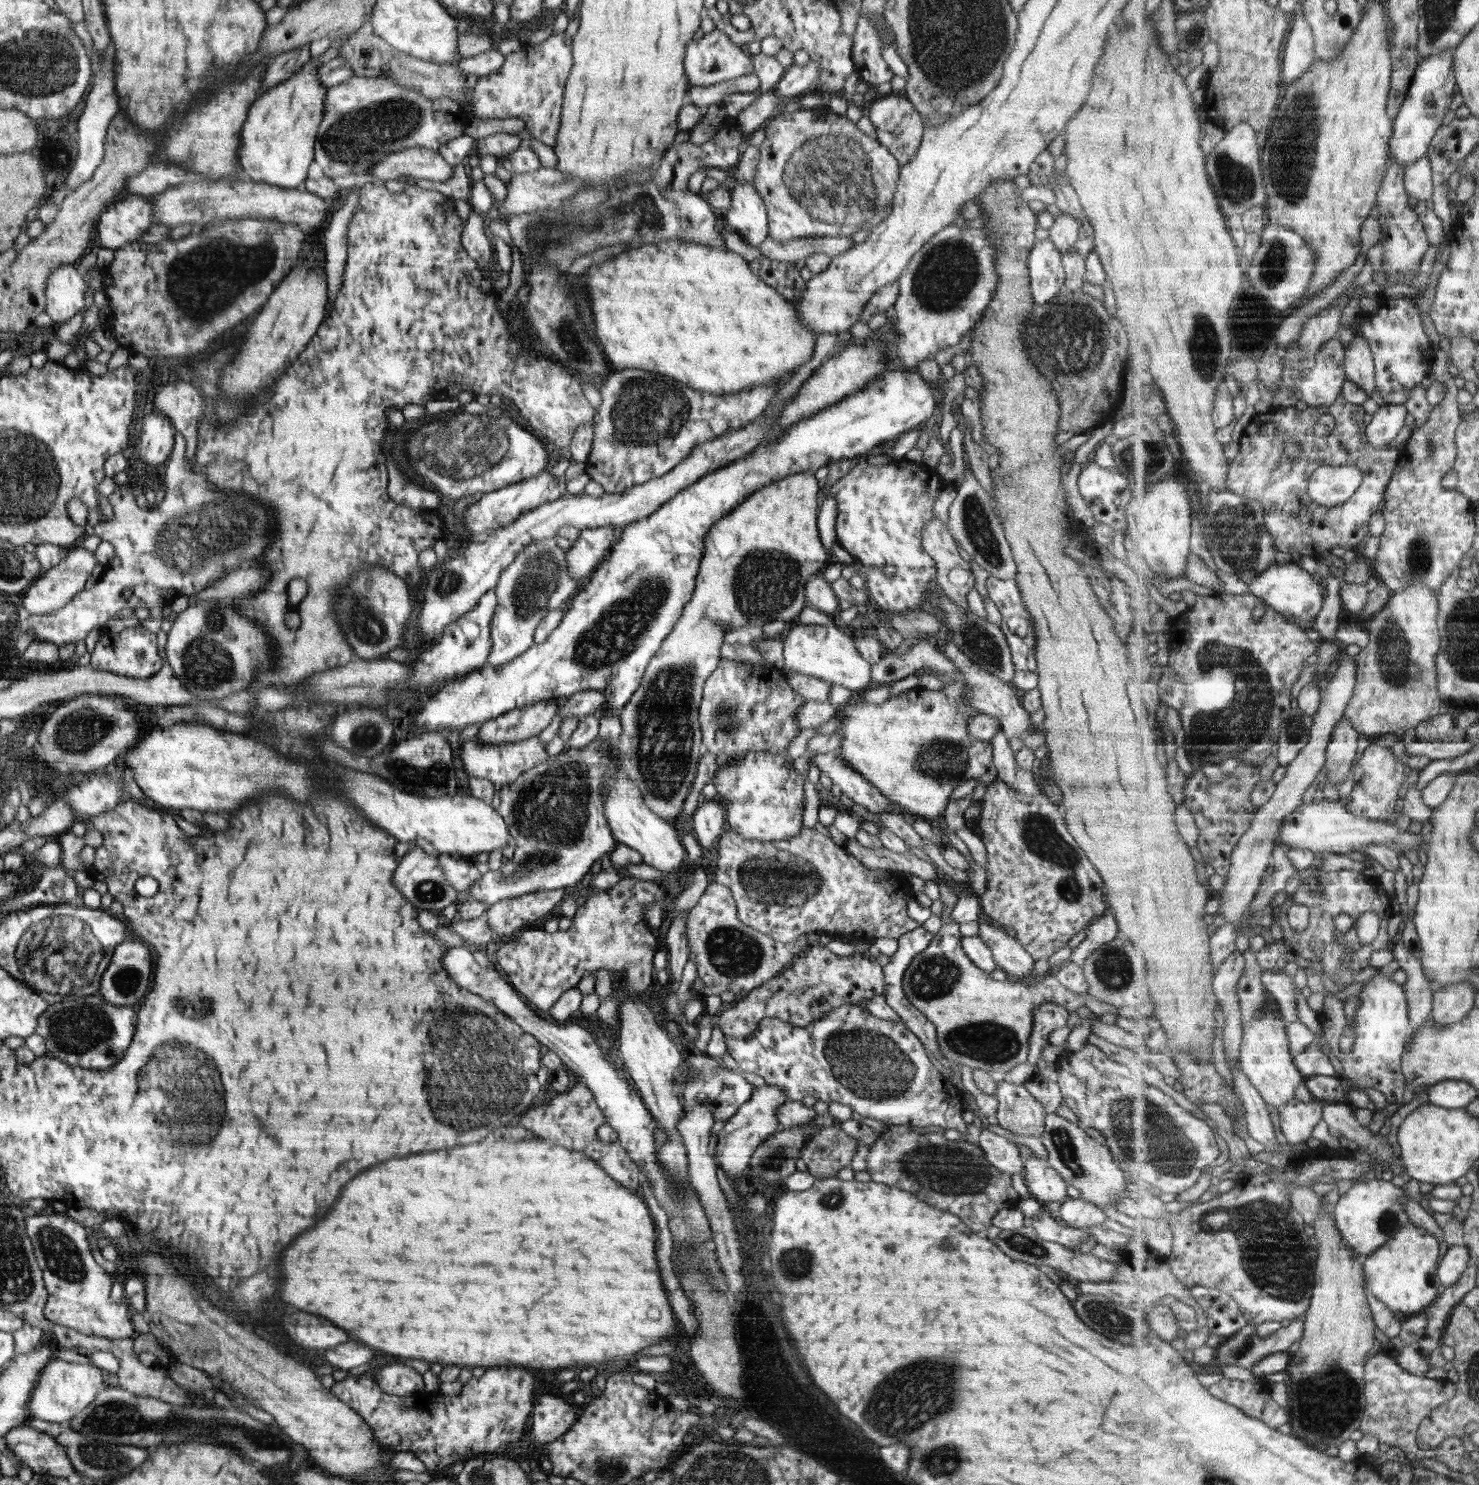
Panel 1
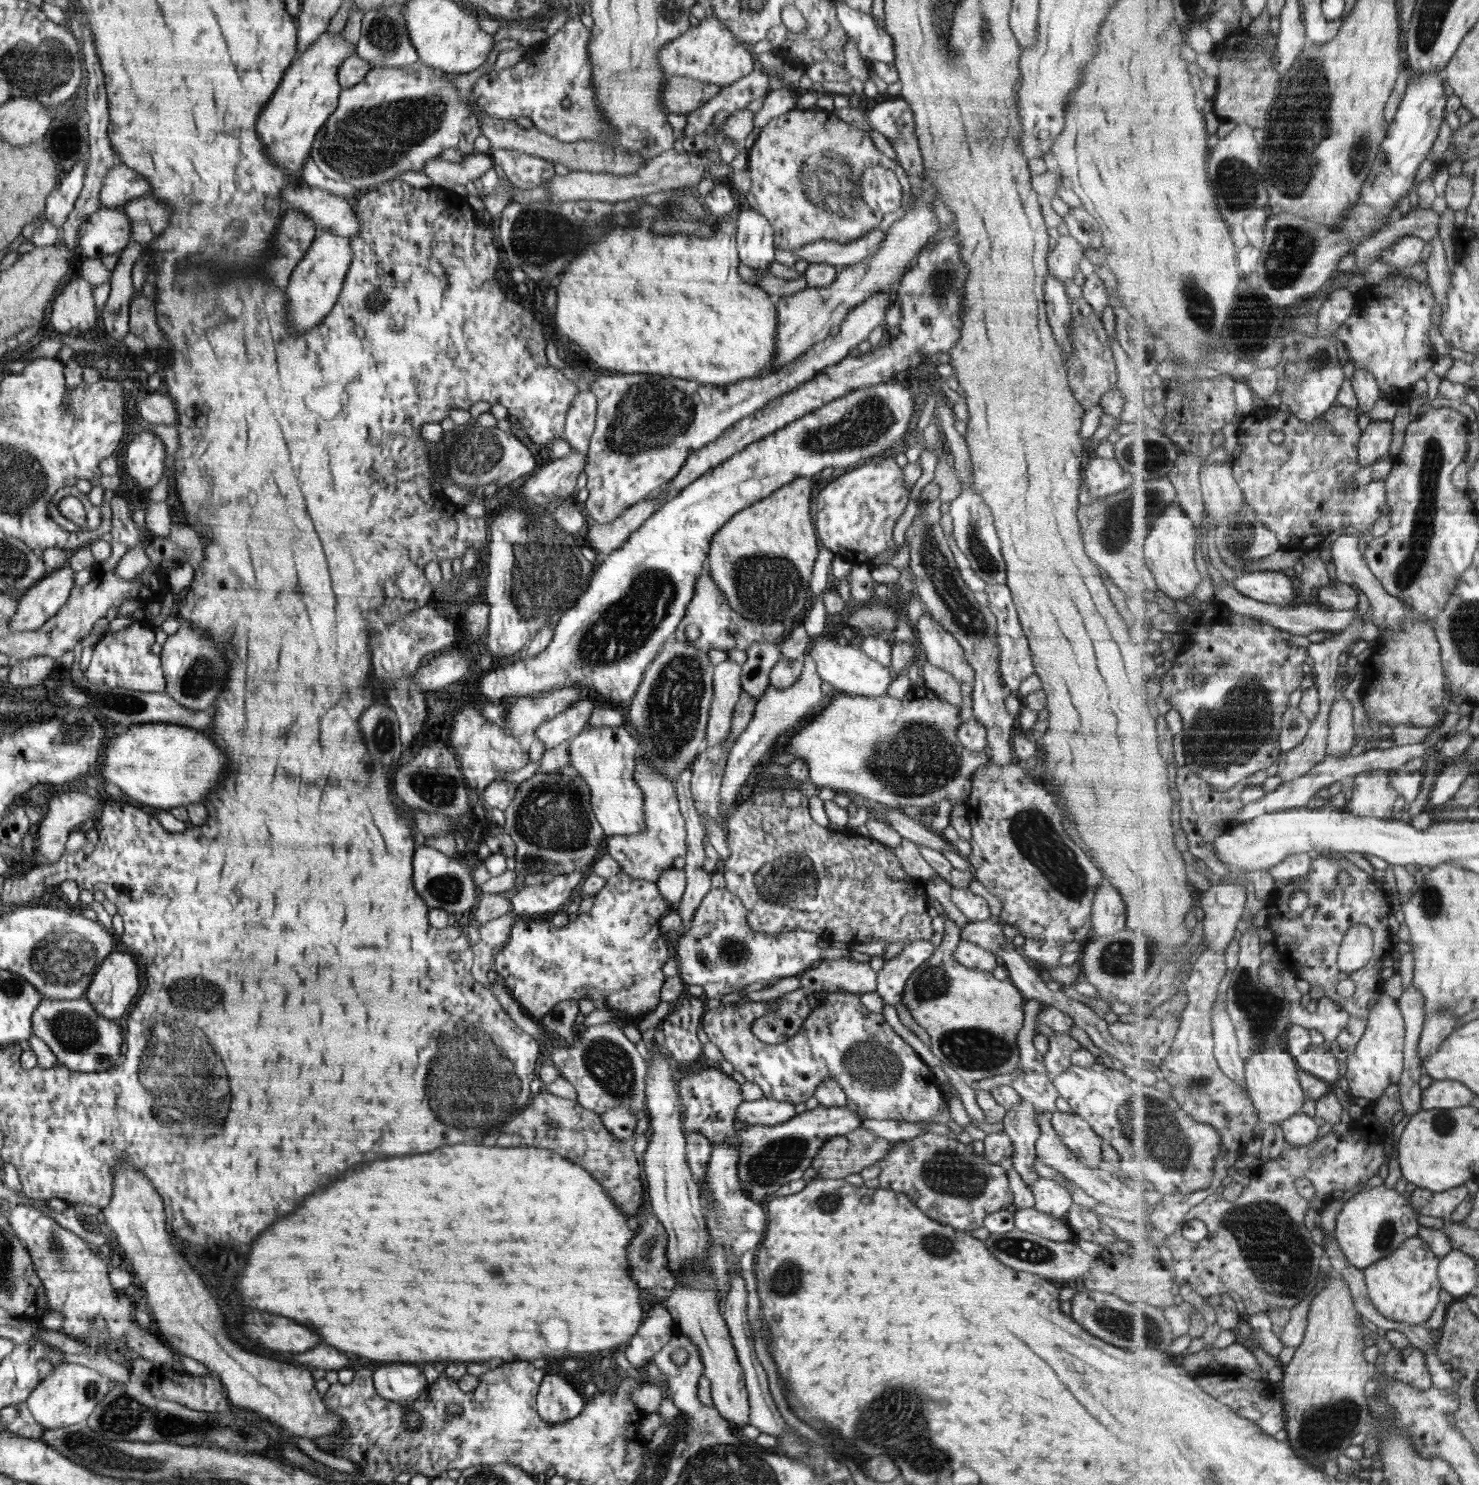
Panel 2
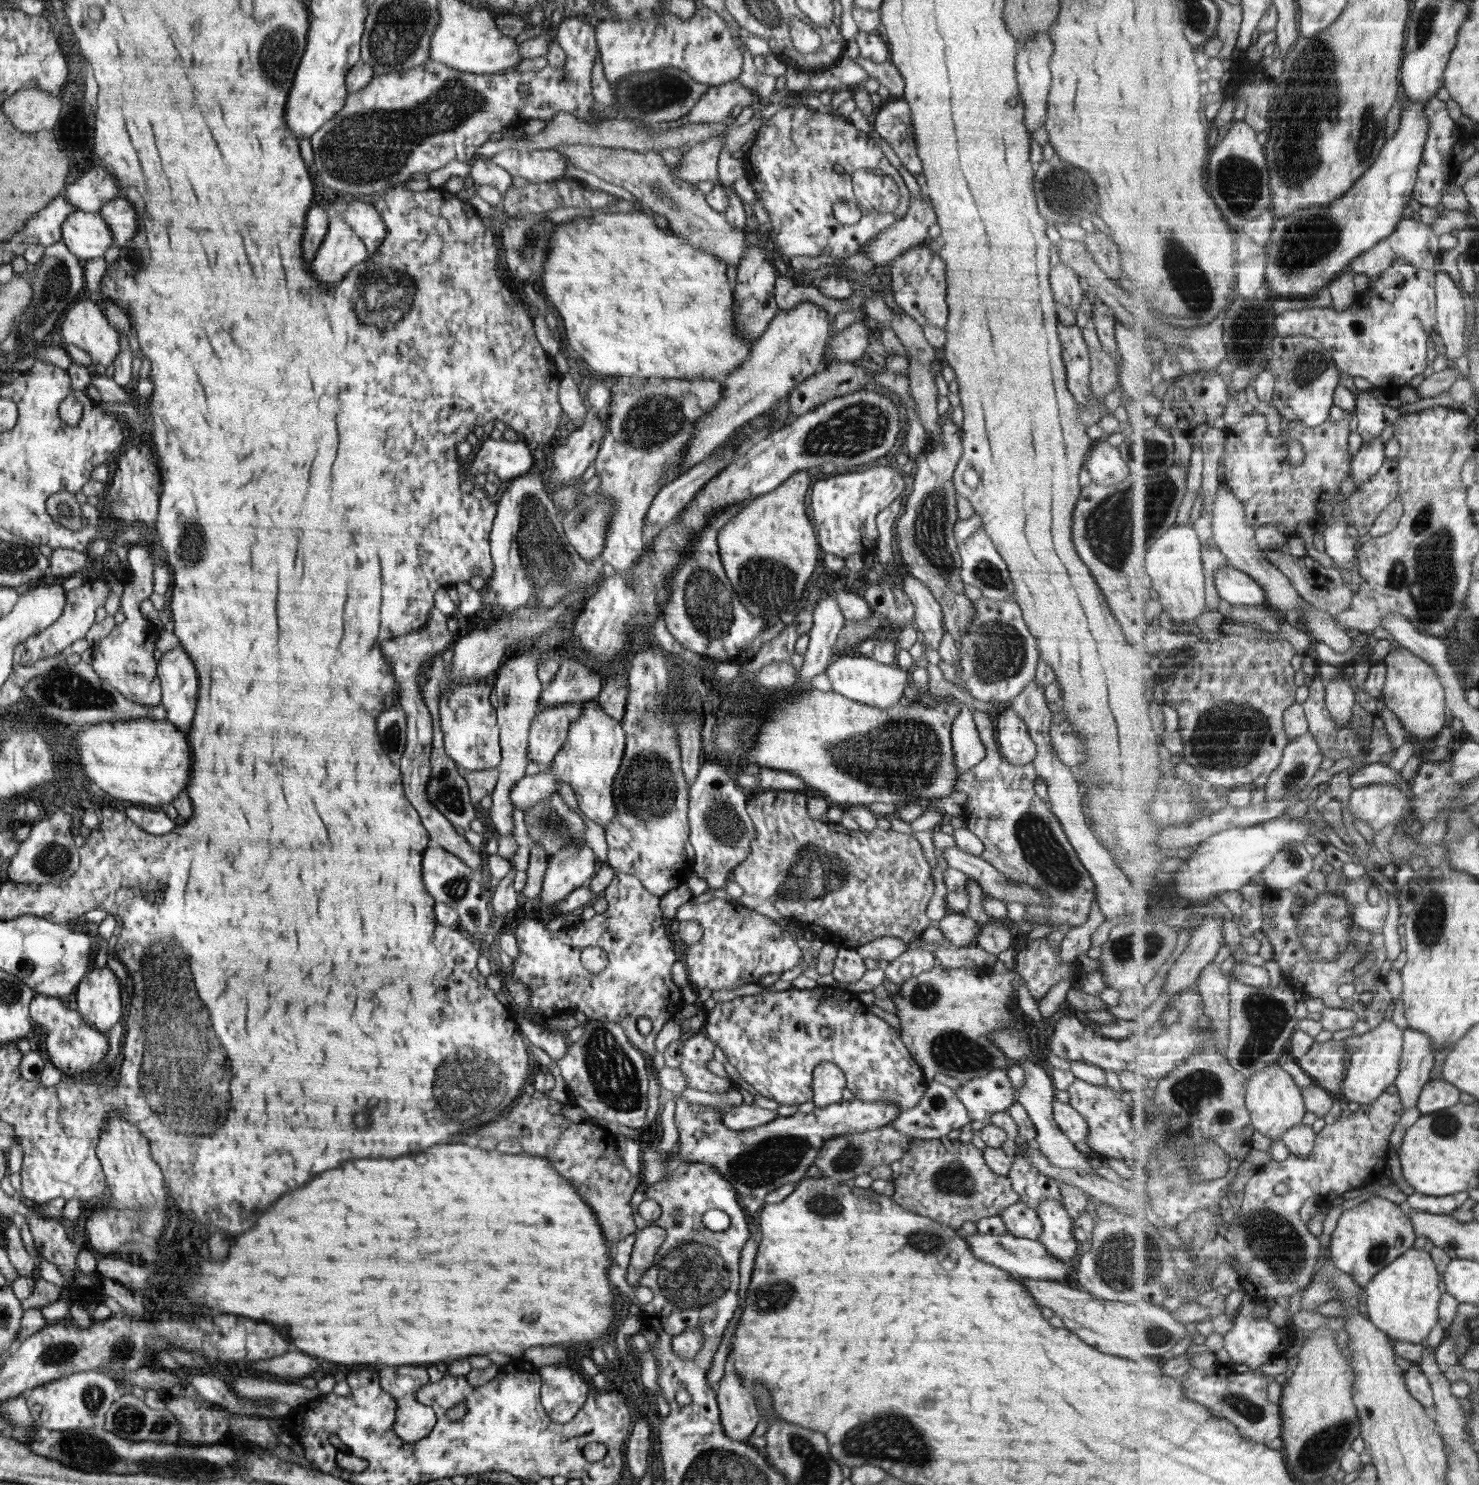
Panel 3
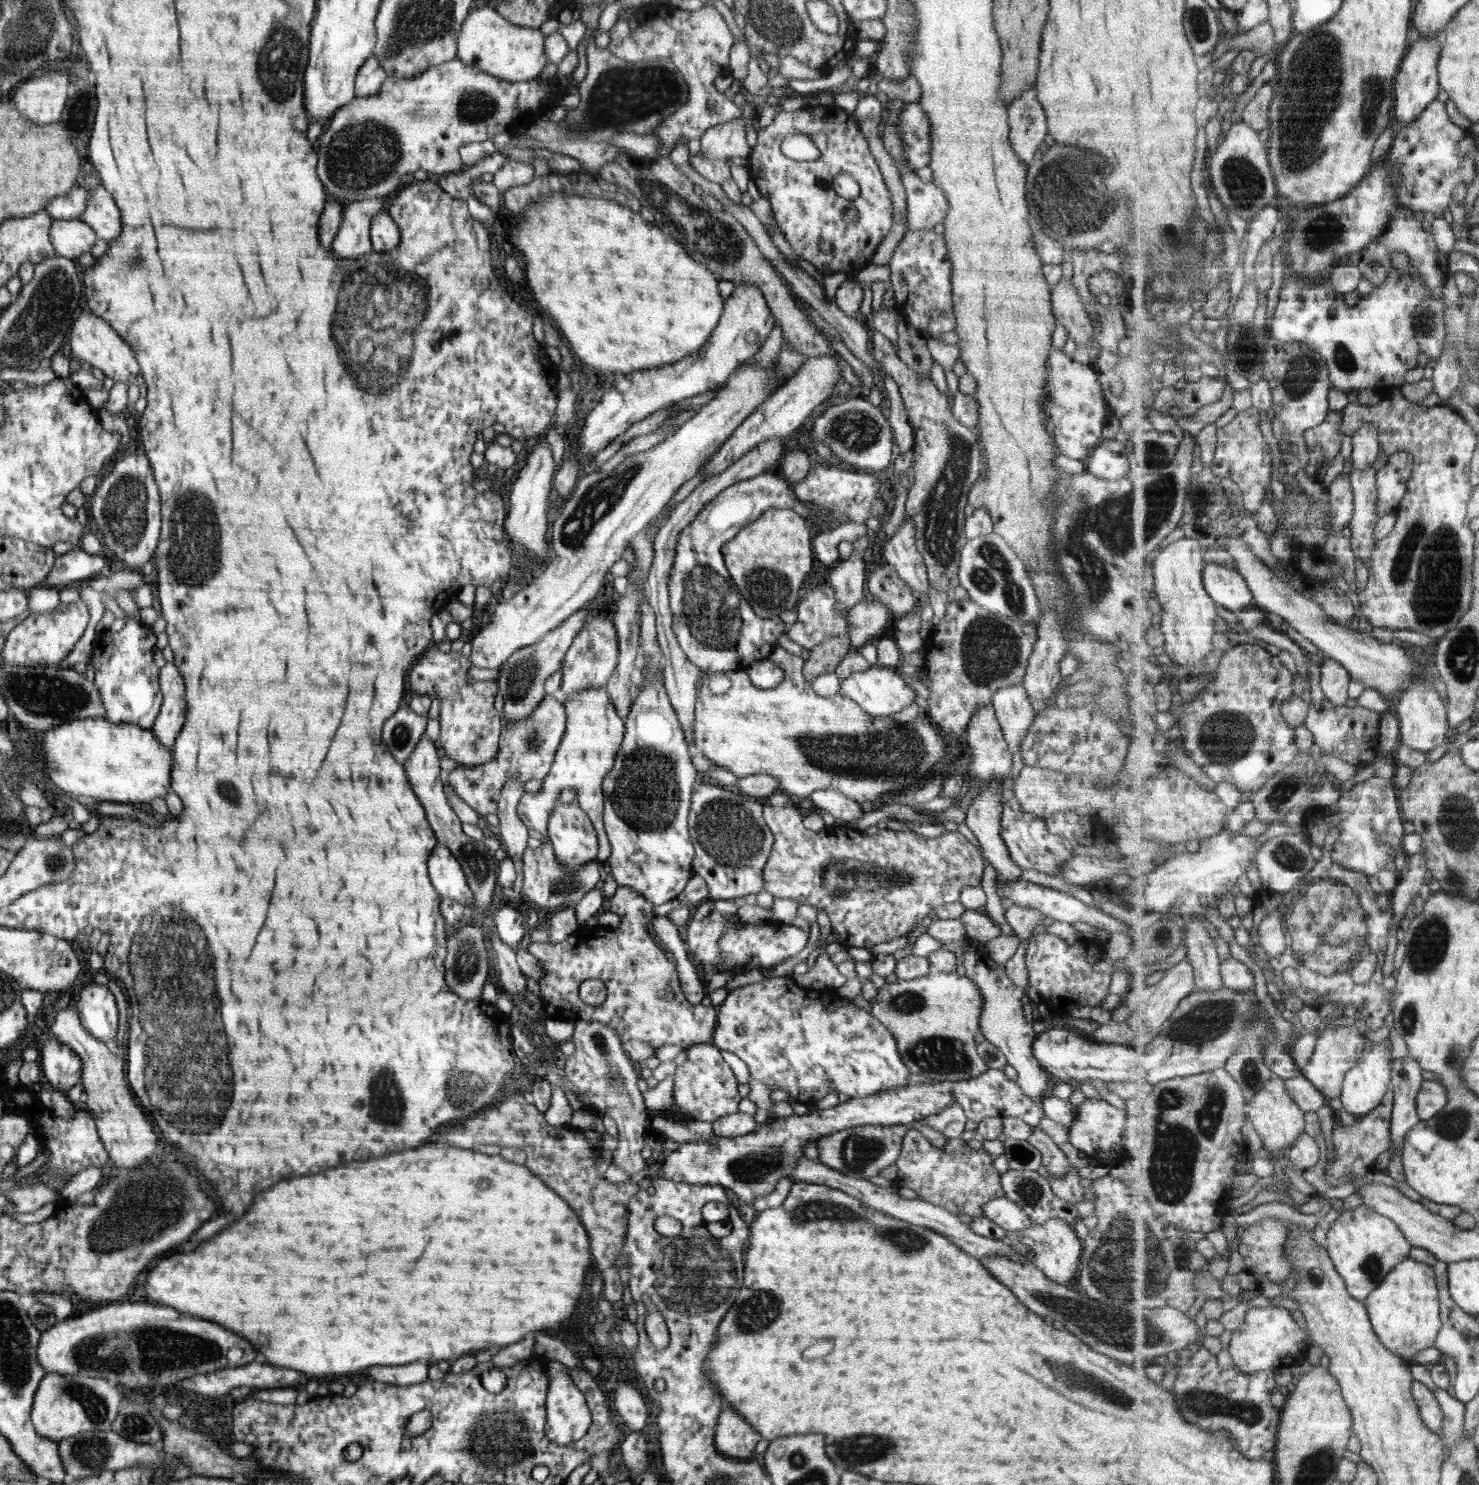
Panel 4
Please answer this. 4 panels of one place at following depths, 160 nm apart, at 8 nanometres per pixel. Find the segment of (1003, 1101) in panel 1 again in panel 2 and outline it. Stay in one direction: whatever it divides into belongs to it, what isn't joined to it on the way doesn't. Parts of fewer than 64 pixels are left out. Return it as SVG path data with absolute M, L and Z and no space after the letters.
M1023 1101L1015 1107L1010 1107L1003 1118L1003 1130L1013 1144L1014 1152L1011 1157L1013 1168L1028 1186L1040 1178L1034 1169L1037 1156L1035 1142L1041 1133L1038 1119L1035 1116L1037 1116L1035 1107Z

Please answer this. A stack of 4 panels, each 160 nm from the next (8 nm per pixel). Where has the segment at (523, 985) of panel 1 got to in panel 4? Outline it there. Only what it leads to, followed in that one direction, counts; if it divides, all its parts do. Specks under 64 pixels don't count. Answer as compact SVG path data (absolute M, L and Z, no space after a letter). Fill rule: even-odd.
M616 888L612 900L606 907L620 917L618 928L583 927L557 943L535 942L527 939L523 944L526 950L540 961L543 968L543 977L538 980L537 989L548 1018L574 1024L578 1020L595 1021L615 1029L619 1034L621 1045L626 1050L625 1053L635 1062L652 1058L655 1056L656 1048L665 1044L687 1048L695 1044L712 1042L717 1007L712 1004L705 1007L701 1002L694 1005L685 997L676 963L651 933L650 925L656 918L652 902L646 902L638 892L632 892L632 888ZM588 978L598 978L606 986L606 999L598 1006L584 1003L578 995L580 984Z

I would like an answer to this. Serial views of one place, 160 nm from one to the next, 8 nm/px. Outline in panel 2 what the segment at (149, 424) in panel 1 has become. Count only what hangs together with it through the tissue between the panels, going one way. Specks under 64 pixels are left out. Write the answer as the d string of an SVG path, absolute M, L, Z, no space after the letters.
M140 432L126 450L126 470L140 490L152 489L164 476L167 452L160 436L154 432Z

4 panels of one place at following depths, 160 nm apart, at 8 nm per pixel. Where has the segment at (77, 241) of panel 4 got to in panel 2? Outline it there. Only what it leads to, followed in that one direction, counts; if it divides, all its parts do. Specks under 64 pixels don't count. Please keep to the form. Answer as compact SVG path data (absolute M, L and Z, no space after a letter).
M102 206L80 225L78 253L101 260L126 248L132 236L133 228L124 210Z

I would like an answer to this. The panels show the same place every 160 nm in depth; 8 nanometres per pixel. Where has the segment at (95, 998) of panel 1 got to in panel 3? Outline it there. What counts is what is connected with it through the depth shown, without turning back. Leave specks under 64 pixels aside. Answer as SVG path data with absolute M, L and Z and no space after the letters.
M37 994L36 998L31 1000L30 1013L32 1018L36 1020L38 1029L46 1032L46 1052L48 1052L50 1062L61 1071L62 1076L86 1074L106 1058L106 1054L110 1050L106 1033L100 1032L94 1026L88 1026L88 1022L84 1022L82 1014L77 1010L66 1007L59 997Z

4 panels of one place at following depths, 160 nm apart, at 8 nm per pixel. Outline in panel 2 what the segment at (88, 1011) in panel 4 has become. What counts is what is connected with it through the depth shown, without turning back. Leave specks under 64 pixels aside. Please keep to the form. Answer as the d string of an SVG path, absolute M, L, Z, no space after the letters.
M121 949L112 952L112 955L106 957L100 964L96 974L94 974L93 981L85 992L85 998L91 1002L95 1011L99 1012L98 1016L115 1021L124 1016L128 1006L134 1002L138 990L140 990L140 966L136 964L134 956Z

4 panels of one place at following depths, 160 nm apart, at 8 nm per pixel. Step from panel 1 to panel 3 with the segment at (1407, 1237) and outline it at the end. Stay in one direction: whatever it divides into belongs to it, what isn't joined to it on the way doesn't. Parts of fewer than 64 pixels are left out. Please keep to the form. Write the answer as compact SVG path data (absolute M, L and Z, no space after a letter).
M1411 1248L1406 1255L1395 1260L1379 1272L1366 1287L1369 1292L1369 1316L1394 1340L1407 1340L1422 1344L1441 1322L1441 1304L1445 1290L1444 1274L1439 1269L1433 1252Z

